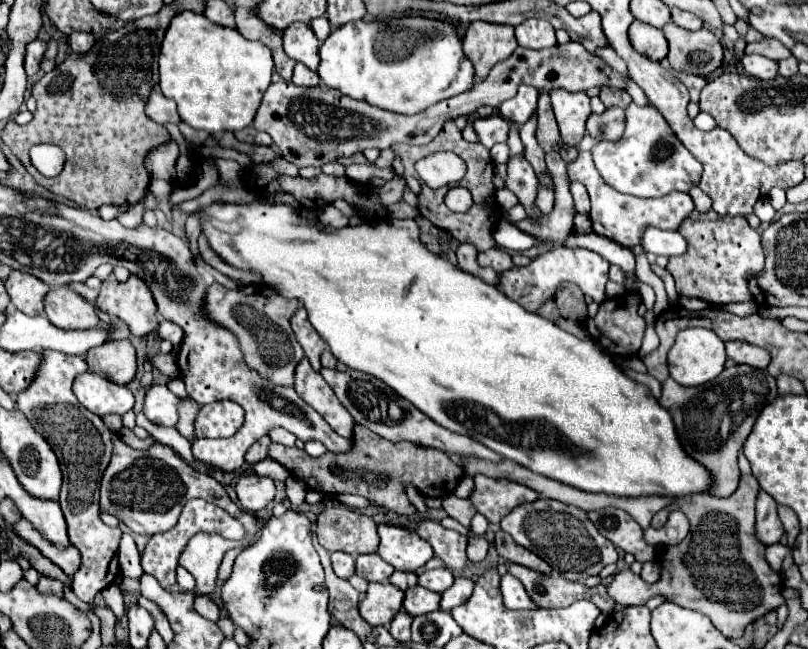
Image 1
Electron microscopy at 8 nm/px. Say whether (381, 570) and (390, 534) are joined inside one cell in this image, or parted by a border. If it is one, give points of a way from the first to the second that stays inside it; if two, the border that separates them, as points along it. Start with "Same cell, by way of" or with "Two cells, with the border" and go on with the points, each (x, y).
Two cells, with the border (377, 553), (385, 561), (387, 561), (387, 563), (390, 563), (396, 570)

